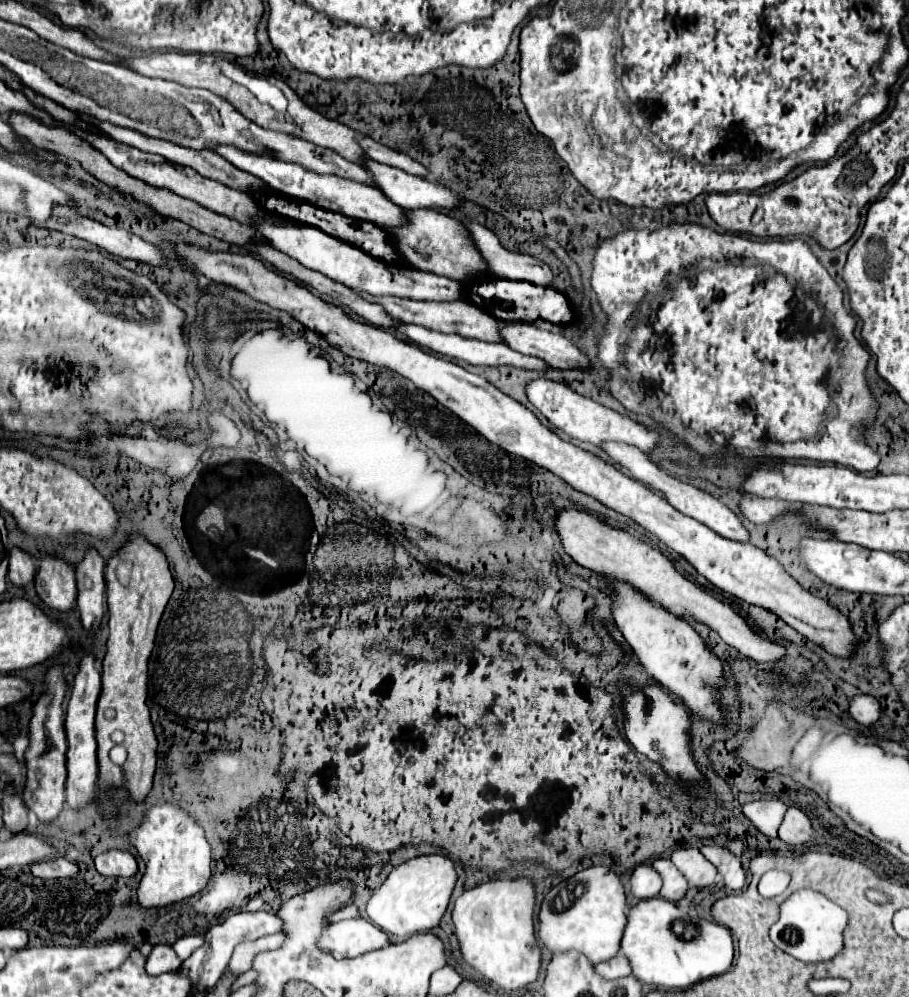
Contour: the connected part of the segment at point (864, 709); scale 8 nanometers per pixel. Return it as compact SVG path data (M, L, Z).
M860 693L850 701L850 715L860 725L874 725L880 719L882 709L880 709L880 703L874 697Z

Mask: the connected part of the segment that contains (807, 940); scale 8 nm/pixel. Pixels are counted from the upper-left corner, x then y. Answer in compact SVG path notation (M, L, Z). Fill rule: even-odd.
M800 889L780 903L778 921L770 927L770 937L786 953L805 963L832 961L844 949L844 929L848 927L848 913L814 889ZM779 935L800 935L797 944L787 948Z

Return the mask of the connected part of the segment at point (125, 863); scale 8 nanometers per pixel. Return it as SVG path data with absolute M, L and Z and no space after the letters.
M106 851L96 857L96 871L100 875L116 875L116 877L132 877L138 871L138 863L128 851Z

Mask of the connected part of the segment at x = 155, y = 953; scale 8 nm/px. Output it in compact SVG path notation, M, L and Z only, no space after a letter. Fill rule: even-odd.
M156 945L148 957L146 971L152 975L164 973L164 971L174 971L182 965L182 959L176 955L172 945Z

